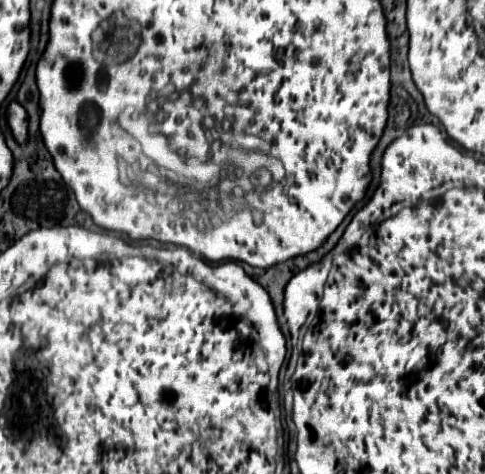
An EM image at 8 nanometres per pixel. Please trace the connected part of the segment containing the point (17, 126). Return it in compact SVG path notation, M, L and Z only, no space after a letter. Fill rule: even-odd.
M12 101L8 105L6 121L8 121L8 127L10 127L14 139L18 143L24 143L26 141L26 131L28 131L28 115L26 115L24 107L18 101Z

